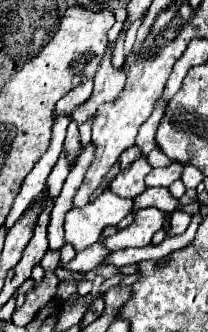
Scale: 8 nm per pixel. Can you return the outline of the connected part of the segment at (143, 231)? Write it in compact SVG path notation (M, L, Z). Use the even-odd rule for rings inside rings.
M144 208L138 210L134 216L134 222L116 232L110 238L104 238L104 246L108 250L120 250L120 248L128 248L128 246L148 246L152 236L164 228L164 222L170 218L168 212L162 212L158 208Z

